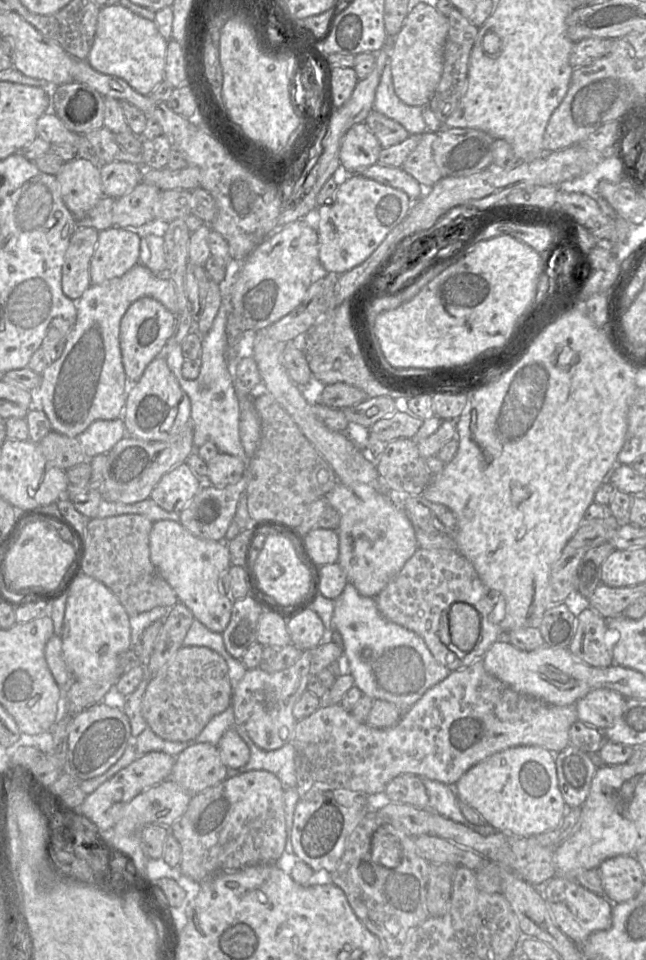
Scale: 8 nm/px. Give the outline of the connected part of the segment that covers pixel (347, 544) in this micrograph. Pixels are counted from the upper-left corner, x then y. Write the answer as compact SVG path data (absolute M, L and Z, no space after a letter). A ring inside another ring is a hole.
M338 481L324 497L340 514L340 525L335 530L339 536L338 564L362 596L375 598L419 548L412 522L394 496L368 484L344 485Z

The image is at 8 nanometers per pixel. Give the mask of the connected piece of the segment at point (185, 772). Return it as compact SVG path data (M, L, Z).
M197 743L175 757L169 779L193 795L222 782L227 770L218 746Z

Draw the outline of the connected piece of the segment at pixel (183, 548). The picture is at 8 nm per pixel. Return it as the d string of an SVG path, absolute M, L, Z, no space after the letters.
M160 520L152 526L149 546L151 562L172 587L178 601L209 630L222 634L229 624L234 602L219 588L220 576L232 565L228 545L224 541L198 538L180 522Z

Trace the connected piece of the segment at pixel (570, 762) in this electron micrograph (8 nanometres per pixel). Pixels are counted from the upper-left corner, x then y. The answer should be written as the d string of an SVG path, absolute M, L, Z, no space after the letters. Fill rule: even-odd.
M571 744L554 755L558 787L566 806L581 808L599 768L598 756L591 757Z

